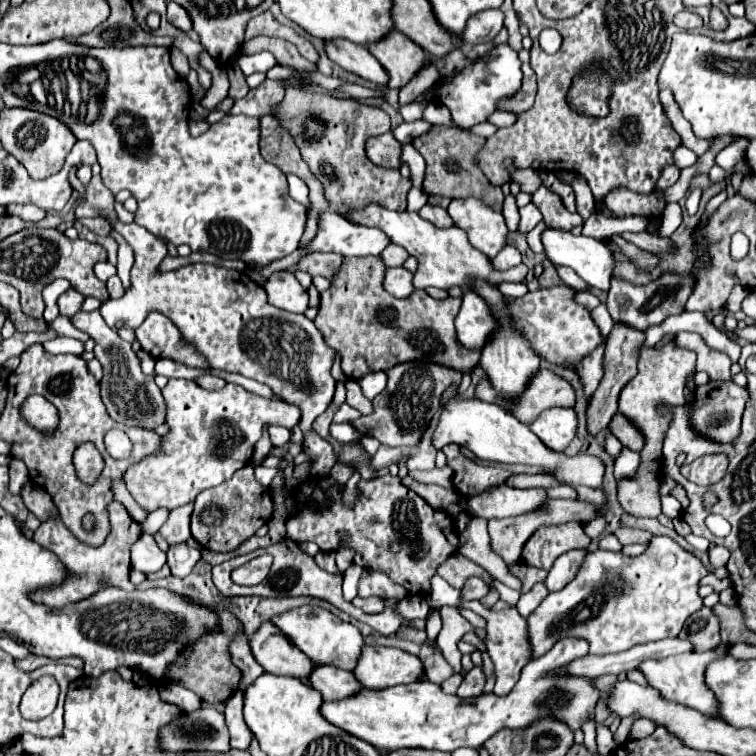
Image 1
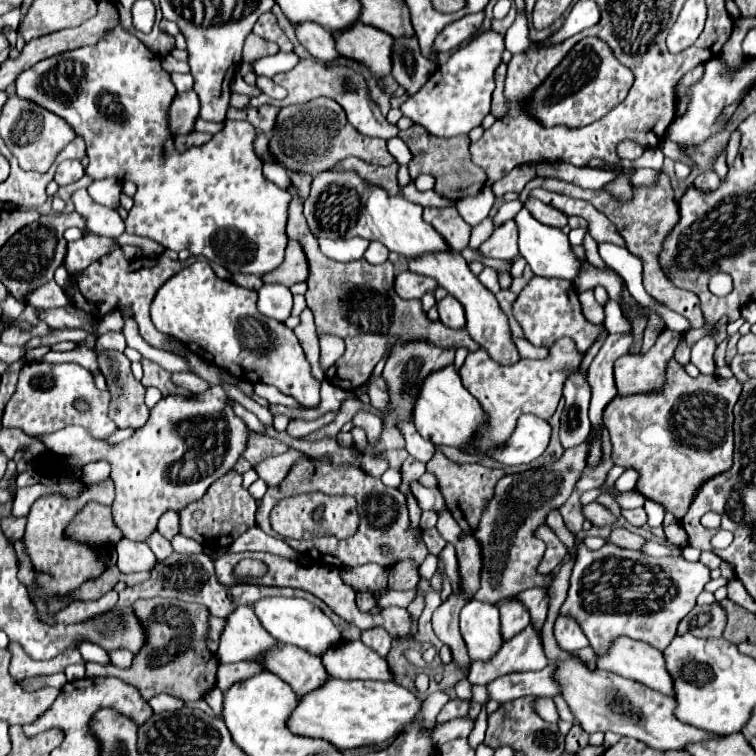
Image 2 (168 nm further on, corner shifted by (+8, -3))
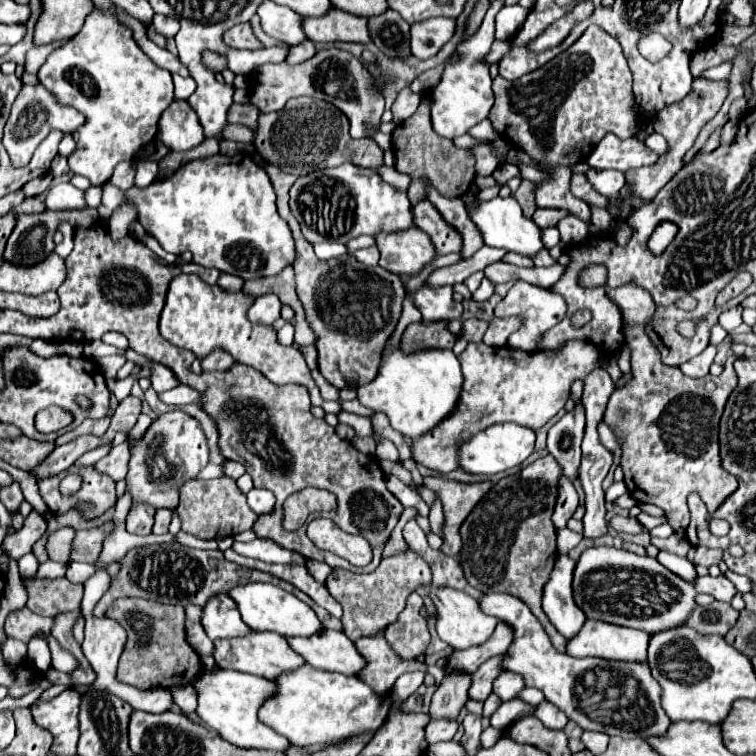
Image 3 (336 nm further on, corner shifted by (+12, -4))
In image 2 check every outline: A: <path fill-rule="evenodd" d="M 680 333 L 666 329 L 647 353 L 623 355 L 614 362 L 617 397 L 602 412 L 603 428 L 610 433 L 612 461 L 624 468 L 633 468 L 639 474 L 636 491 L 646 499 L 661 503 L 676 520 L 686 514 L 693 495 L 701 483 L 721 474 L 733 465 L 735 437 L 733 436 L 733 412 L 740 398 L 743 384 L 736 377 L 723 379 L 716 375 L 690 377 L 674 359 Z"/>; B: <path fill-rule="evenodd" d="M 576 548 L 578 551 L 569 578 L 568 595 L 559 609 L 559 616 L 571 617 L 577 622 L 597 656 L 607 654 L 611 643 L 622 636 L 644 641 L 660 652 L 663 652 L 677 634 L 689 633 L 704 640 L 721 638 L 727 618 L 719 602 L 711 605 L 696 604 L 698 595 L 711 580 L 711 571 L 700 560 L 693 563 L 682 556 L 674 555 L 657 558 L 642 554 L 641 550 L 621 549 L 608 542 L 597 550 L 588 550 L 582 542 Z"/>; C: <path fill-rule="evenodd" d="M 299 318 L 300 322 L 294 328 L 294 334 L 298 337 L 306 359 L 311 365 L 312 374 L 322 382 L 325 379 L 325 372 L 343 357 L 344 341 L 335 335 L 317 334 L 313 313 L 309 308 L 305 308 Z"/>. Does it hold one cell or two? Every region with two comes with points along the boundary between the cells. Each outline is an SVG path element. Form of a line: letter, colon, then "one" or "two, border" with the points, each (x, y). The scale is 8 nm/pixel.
A: two, border (673, 357), (667, 364), (666, 386), (663, 391), (617, 397)
B: two, border (696, 604), (677, 624), (677, 633)
C: two, border (319, 335), (317, 337), (319, 347), (318, 364), (324, 372)

